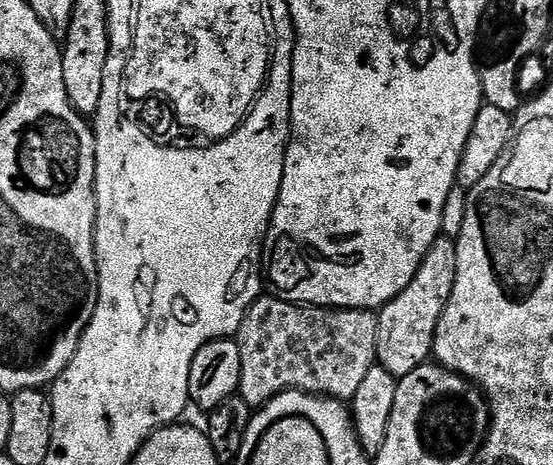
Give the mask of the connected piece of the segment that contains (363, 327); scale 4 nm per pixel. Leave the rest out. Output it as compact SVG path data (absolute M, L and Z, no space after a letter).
M278 295L260 296L245 315L237 334L241 351L241 383L238 396L245 404L262 407L279 393L299 389L303 393L313 393L324 397L335 397L349 403L357 395L357 390L365 380L365 375L377 363L377 331L379 318L366 309L324 309L309 305L297 305L285 301Z

